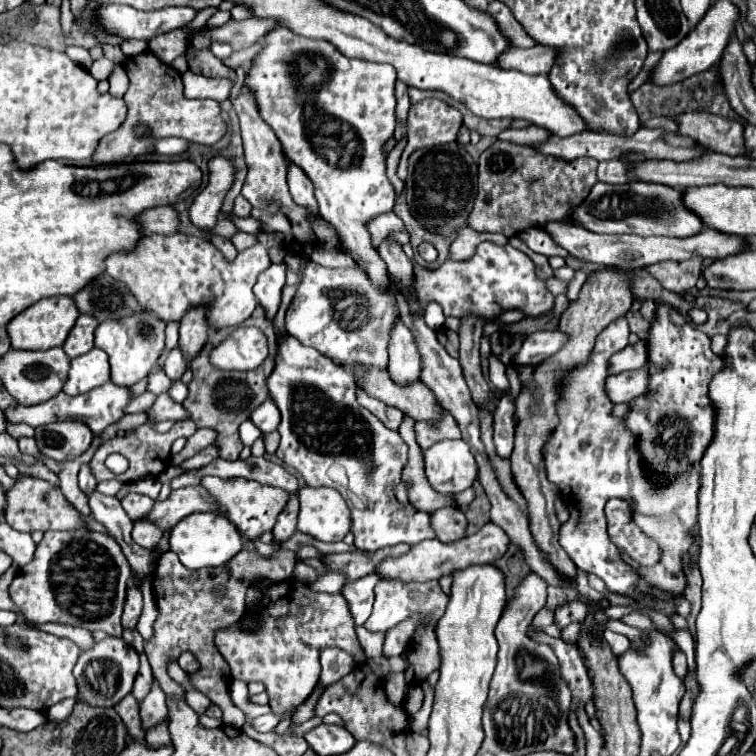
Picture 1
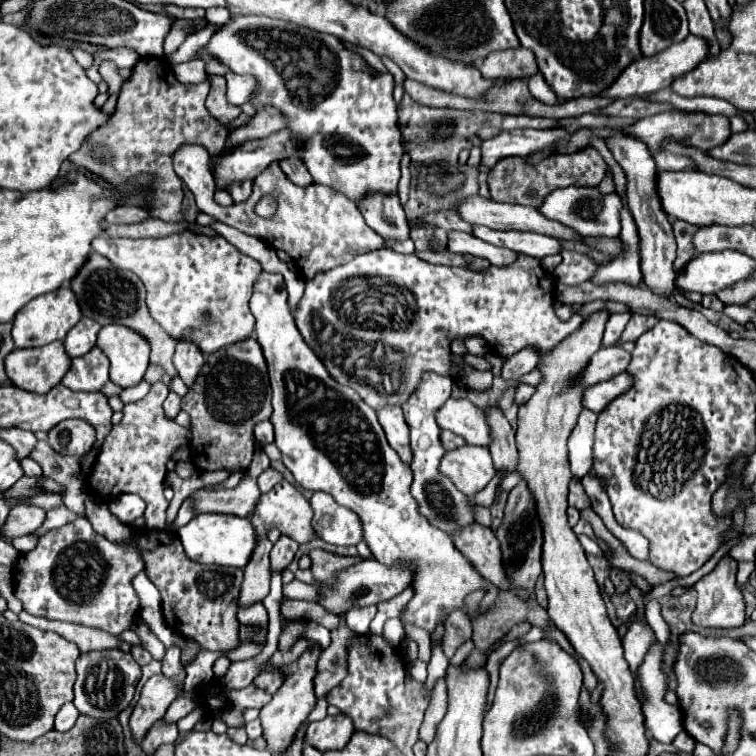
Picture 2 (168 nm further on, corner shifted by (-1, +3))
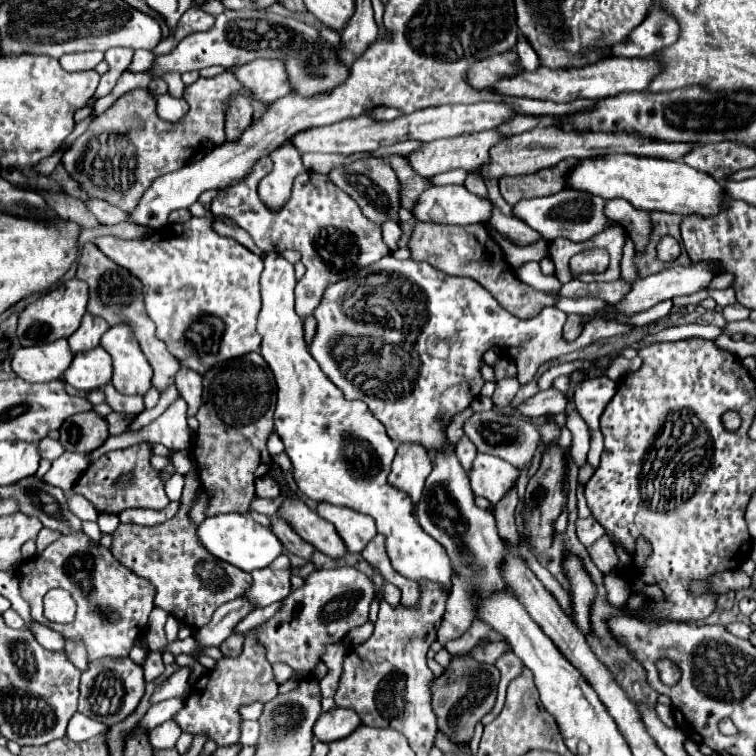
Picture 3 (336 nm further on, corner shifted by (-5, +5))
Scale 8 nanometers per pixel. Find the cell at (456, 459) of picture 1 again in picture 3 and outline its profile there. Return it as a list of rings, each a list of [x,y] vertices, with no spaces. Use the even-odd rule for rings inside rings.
[[[481,452],[477,454],[469,472],[471,490],[475,492],[475,496],[485,496],[491,504],[495,504],[503,494],[507,494],[515,486],[517,478],[519,470],[515,466]]]

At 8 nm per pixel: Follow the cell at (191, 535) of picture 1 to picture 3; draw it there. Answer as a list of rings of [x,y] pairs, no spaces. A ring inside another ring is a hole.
[[[237,512],[205,518],[197,526],[197,538],[209,554],[247,572],[269,566],[283,552],[283,544],[269,528],[263,528],[261,524],[257,524],[249,514],[237,514]]]

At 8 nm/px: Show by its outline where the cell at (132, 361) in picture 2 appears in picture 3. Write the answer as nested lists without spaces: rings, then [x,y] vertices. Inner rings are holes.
[[[127,324],[111,326],[101,338],[101,346],[113,358],[111,384],[121,394],[141,394],[143,396],[151,388],[153,372],[151,372],[147,358],[139,350],[135,336],[131,334],[131,328]]]

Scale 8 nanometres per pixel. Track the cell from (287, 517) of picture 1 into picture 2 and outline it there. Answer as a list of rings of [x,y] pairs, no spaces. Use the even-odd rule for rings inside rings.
[[[281,536],[279,542],[275,542],[275,546],[271,550],[271,572],[283,572],[291,564],[297,548],[299,548],[299,544],[295,540]]]

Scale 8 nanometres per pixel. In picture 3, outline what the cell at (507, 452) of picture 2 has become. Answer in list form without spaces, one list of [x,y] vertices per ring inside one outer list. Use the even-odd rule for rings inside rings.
[[[511,490],[493,508],[495,520],[497,520],[497,530],[499,530],[501,538],[511,544],[511,546],[507,546],[507,550],[511,550],[511,552],[515,552],[513,544],[517,544],[521,540],[517,534],[517,526],[515,526],[515,506],[517,506],[517,490]]]

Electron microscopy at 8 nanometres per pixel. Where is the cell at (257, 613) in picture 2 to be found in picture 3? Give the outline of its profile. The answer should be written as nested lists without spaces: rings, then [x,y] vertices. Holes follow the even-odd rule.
[[[251,628],[245,640],[245,648],[235,658],[223,657],[217,661],[217,665],[210,670],[193,686],[191,696],[185,700],[185,706],[175,714],[177,724],[181,730],[187,730],[191,734],[205,732],[211,740],[215,740],[219,746],[235,744],[241,736],[241,714],[239,708],[253,704],[253,702],[269,702],[279,694],[279,684],[275,682],[272,665],[268,662],[267,648],[257,640],[257,630]],[[209,676],[211,676],[211,690],[209,690]]]

